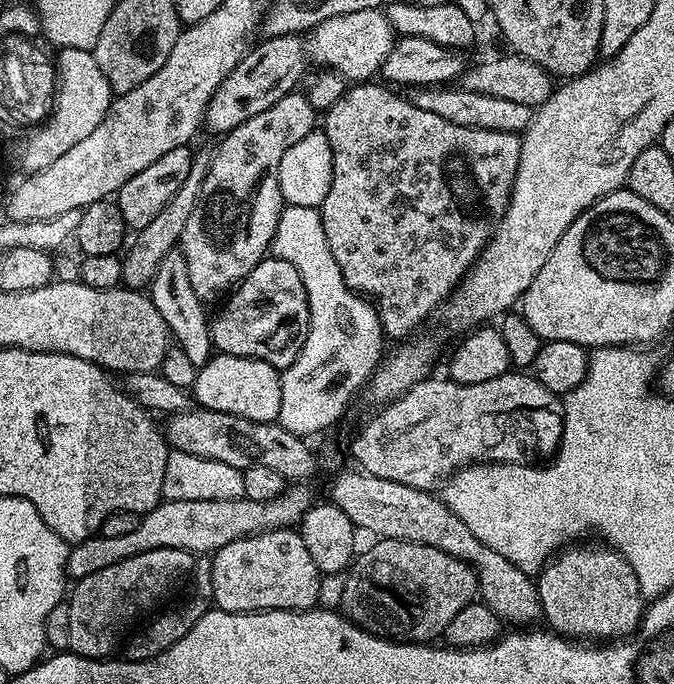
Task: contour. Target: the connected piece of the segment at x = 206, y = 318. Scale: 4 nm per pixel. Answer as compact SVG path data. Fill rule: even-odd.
M179 250L170 251L166 254L166 258L162 258L162 262L158 266L150 285L150 295L154 306L158 306L158 314L162 314L162 322L166 322L175 347L180 348L182 354L186 354L186 358L190 358L190 362L194 362L197 370L203 368L214 352L209 332L210 316L209 313L204 313L205 301L196 293L194 286L190 286L190 270L186 270L186 258Z

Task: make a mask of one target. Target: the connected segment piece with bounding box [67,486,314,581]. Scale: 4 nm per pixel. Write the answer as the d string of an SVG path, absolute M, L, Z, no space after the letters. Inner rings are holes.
M288 486L284 493L270 502L254 500L212 500L210 502L186 502L164 500L140 516L138 526L130 534L118 534L118 538L94 535L81 544L71 545L68 553L67 575L73 581L86 578L106 566L114 566L126 558L146 554L155 548L182 548L193 554L215 554L222 546L239 536L251 536L254 532L269 532L271 528L290 528L299 525L306 510L312 507L314 497L308 486Z

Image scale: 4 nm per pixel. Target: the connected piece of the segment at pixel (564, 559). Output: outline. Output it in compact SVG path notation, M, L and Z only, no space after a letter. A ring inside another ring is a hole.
M580 542L575 546L565 547L563 550L557 552L555 557L549 560L540 573L538 573L536 589L540 595L540 610L543 623L548 623L545 625L551 631L555 632L557 636L567 636L577 642L615 642L621 638L627 638L639 629L640 620L644 616L644 609L646 607L646 597L644 597L642 590L638 586L638 574L634 574L630 562L626 562L626 558L622 558L622 554L616 551L615 548L603 542L595 542L596 544L584 543L588 542Z

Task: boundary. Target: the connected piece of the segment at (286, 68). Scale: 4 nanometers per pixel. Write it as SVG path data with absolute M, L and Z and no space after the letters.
M299 35L270 36L253 43L238 66L234 66L234 70L226 74L222 86L214 90L204 111L203 127L212 132L227 134L242 126L242 122L254 118L254 114L270 110L270 106L274 106L278 98L286 98L286 94L297 91L309 64L305 41Z

